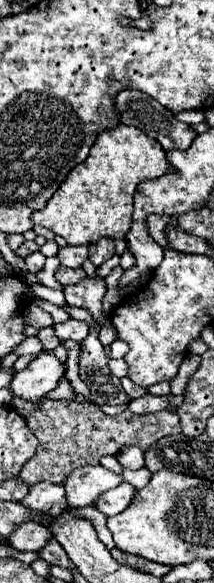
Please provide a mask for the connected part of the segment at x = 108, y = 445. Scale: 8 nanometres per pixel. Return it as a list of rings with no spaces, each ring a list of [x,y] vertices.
[[[46,399],[40,409],[32,411],[26,417],[26,423],[40,441],[34,459],[26,461],[24,469],[18,473],[18,477],[26,485],[34,485],[40,481],[64,483],[72,469],[96,465],[100,457],[116,455],[124,445],[136,445],[146,451],[160,437],[180,433],[178,415],[174,411],[160,411],[148,415],[124,411],[116,417],[106,417],[98,405],[92,405],[88,401],[76,403],[70,399]]]

